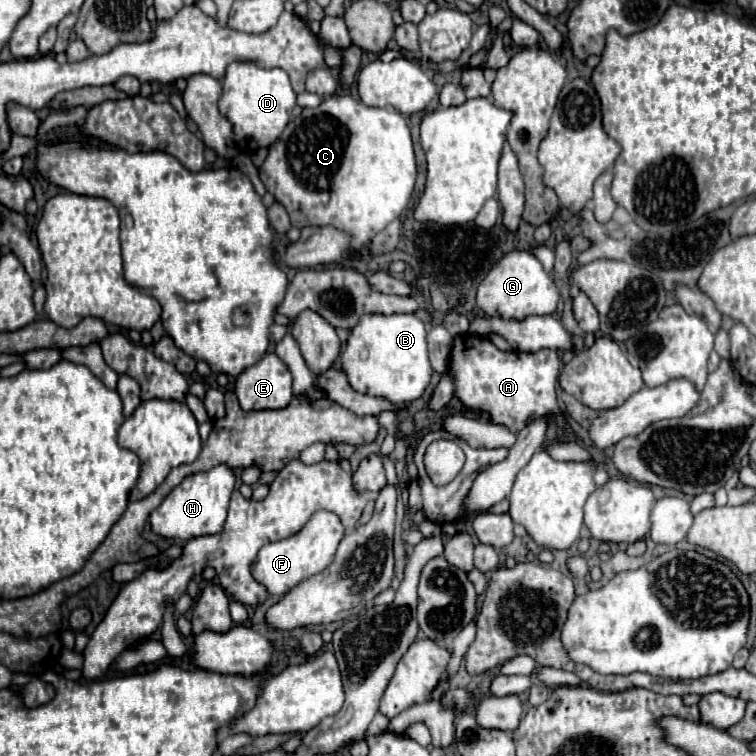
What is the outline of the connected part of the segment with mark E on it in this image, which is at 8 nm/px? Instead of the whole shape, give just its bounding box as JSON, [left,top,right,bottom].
[234,352,292,410]

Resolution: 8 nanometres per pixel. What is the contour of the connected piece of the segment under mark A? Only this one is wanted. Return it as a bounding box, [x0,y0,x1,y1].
[448,332,564,432]

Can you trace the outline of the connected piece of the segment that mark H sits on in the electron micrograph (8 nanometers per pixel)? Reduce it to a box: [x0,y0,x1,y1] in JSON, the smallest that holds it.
[150,464,236,540]

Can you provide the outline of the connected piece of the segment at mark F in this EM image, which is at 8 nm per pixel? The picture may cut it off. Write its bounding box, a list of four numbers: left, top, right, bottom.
[252,510,346,596]

